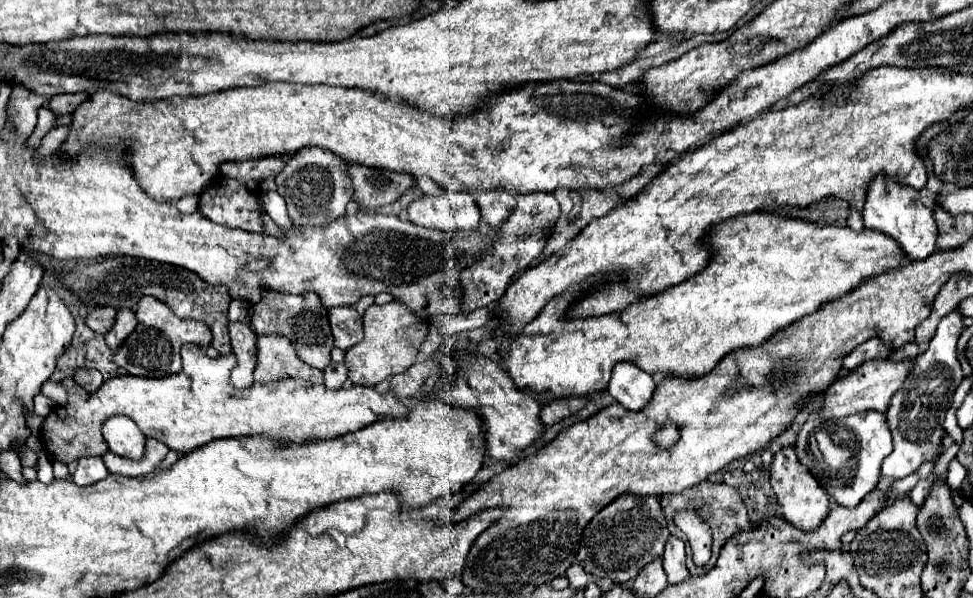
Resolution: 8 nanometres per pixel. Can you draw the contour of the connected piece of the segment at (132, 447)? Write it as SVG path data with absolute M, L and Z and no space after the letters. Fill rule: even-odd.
M114 415L106 419L102 425L102 435L110 451L120 457L140 459L144 455L144 433L126 415Z

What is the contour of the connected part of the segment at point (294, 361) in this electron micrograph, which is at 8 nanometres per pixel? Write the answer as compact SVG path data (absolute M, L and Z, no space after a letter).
M258 335L258 363L254 371L256 381L276 381L284 377L304 379L308 383L322 383L322 371L306 365L282 335Z

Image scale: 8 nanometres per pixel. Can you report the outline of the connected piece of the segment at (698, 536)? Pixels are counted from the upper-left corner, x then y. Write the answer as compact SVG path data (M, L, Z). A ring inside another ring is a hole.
M694 509L678 511L674 515L674 523L686 533L694 563L707 563L711 557L712 527Z

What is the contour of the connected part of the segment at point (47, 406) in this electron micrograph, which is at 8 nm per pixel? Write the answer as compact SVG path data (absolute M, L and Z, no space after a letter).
M41 393L34 398L34 412L41 417L46 417L51 412L53 406L52 401Z

